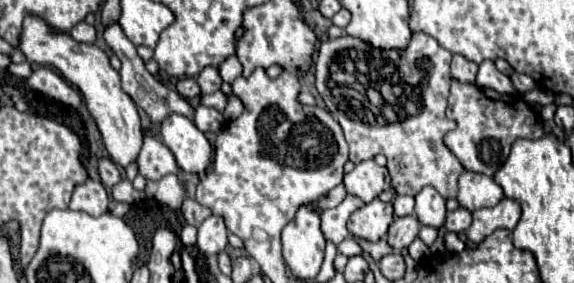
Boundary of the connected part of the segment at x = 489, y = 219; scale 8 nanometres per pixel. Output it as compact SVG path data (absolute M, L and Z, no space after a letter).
M504 198L492 208L474 210L472 216L474 216L474 222L466 230L466 238L472 244L480 244L484 238L488 238L488 234L492 234L498 228L514 230L514 226L520 220L520 204L516 200Z

